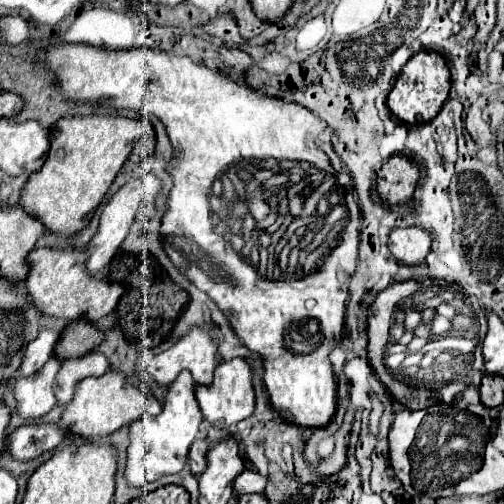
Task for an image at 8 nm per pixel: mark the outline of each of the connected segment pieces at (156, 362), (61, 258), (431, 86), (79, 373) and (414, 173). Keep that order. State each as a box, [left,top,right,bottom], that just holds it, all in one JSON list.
[[145,326,217,386],[27,248,125,322],[387,50,451,124],[55,350,109,406],[377,154,421,204]]

